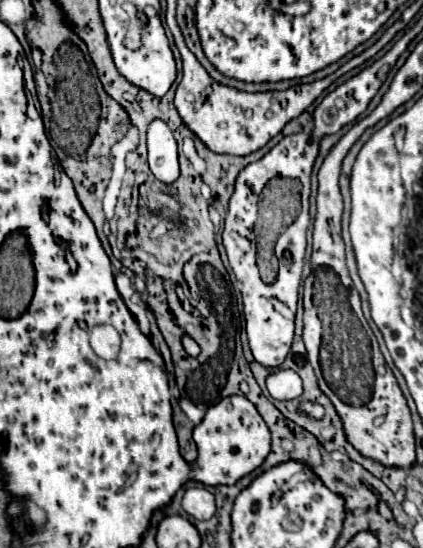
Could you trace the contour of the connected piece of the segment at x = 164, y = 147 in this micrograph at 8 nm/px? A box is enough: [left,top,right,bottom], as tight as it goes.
[147,119,180,183]

